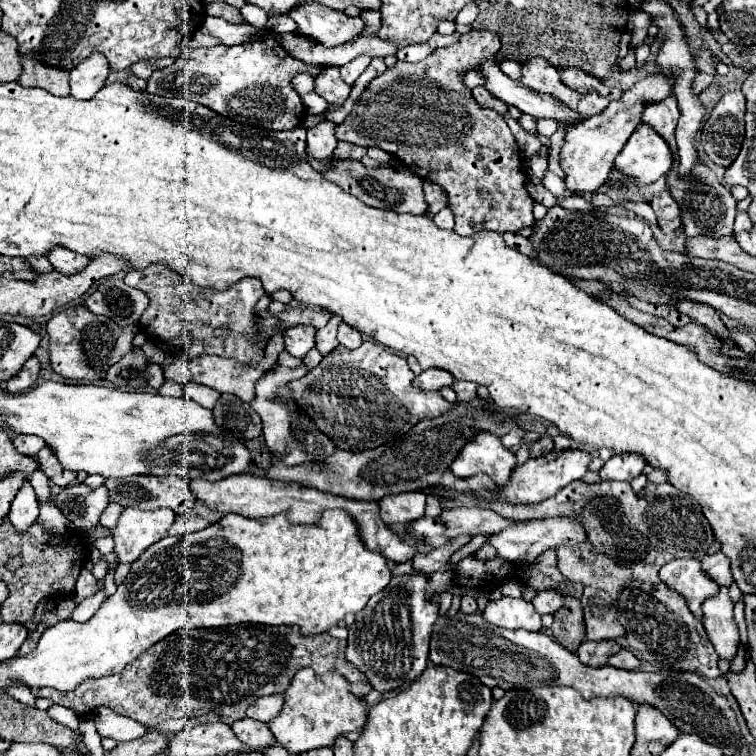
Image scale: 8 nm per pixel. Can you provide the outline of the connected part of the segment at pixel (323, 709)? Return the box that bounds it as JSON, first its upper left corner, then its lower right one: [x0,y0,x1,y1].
[269,668,367,754]

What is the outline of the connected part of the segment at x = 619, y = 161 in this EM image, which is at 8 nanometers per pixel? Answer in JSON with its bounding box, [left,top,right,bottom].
[615,124,671,184]

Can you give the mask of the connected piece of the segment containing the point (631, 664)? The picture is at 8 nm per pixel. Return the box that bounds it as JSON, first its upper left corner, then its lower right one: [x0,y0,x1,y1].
[609,648,639,670]

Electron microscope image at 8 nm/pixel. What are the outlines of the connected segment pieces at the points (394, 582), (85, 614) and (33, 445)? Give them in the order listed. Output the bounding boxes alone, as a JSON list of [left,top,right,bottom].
[[345,572,439,694],[71,578,107,622],[13,434,45,456]]

